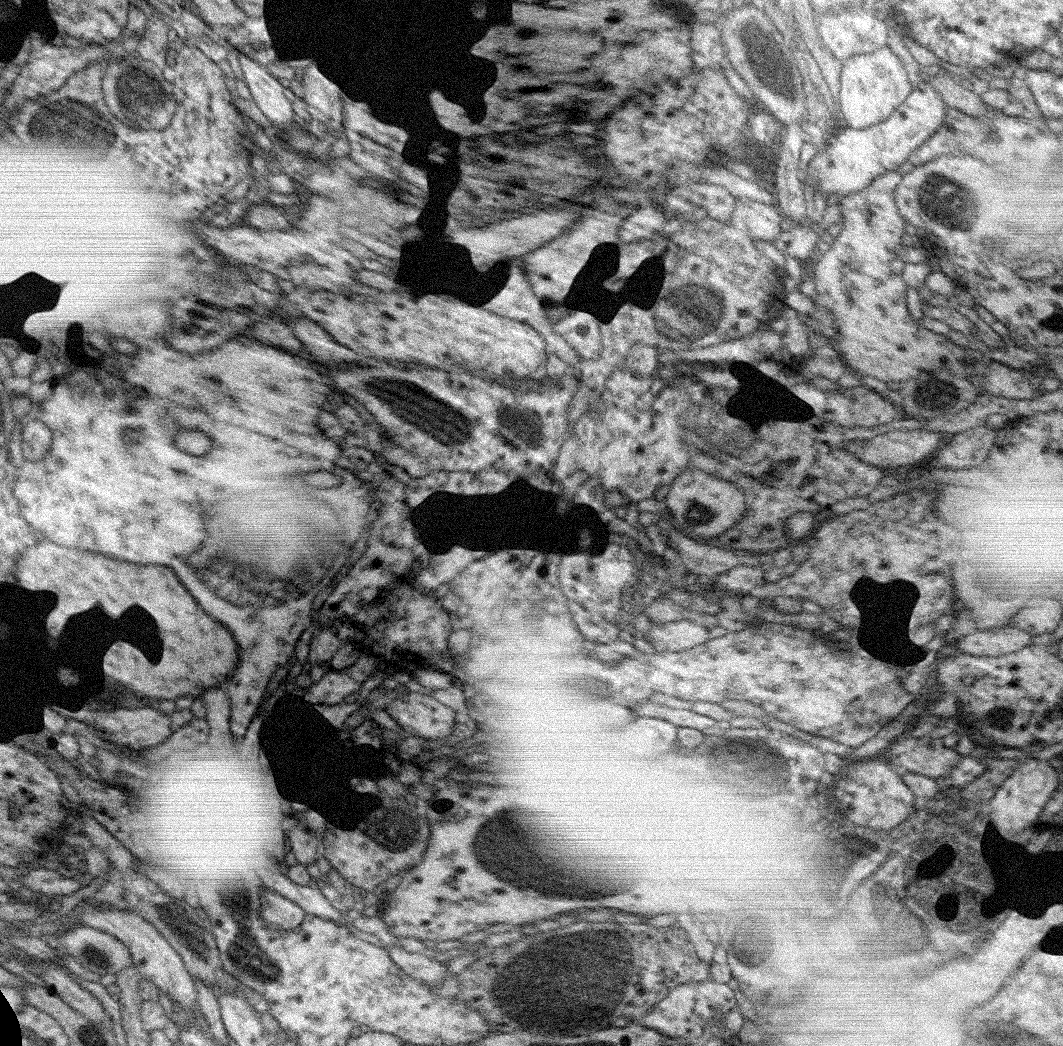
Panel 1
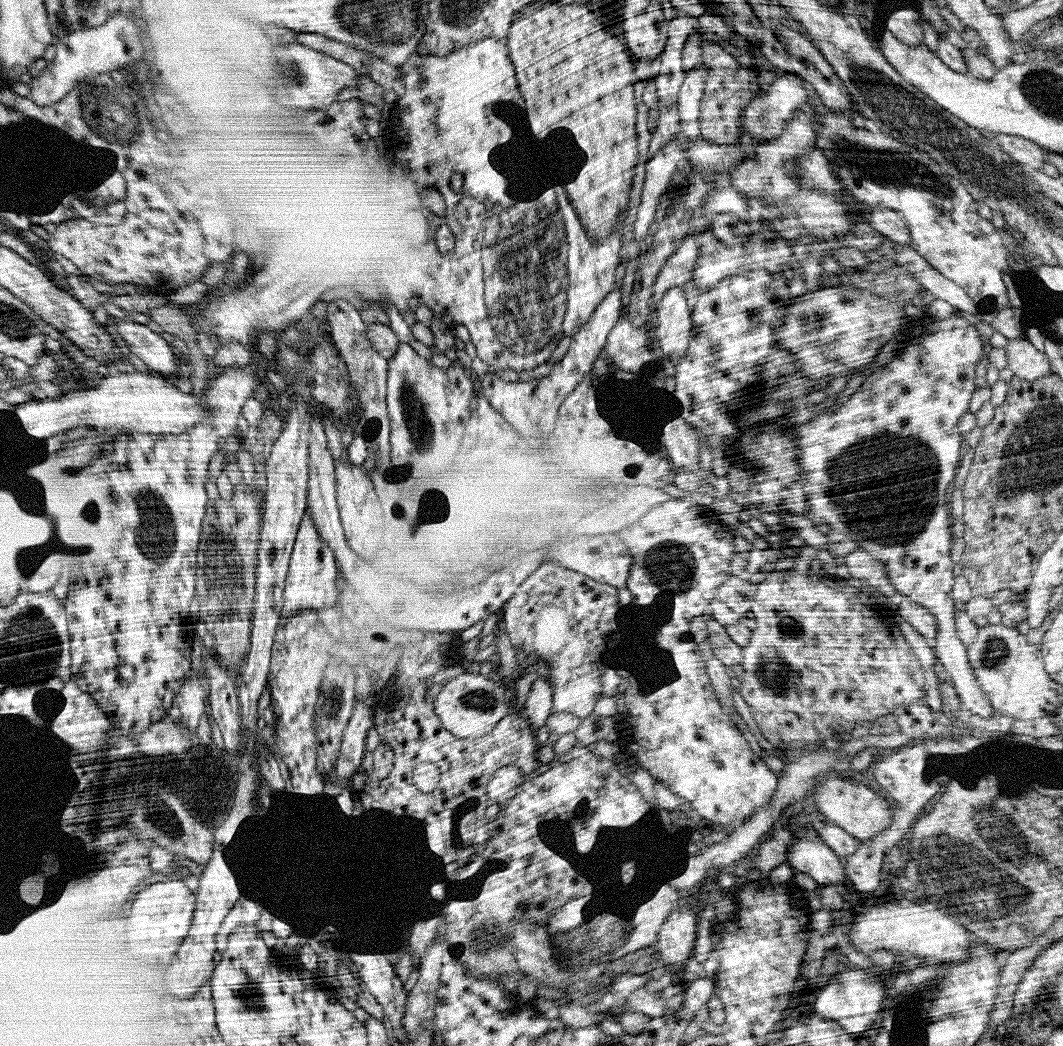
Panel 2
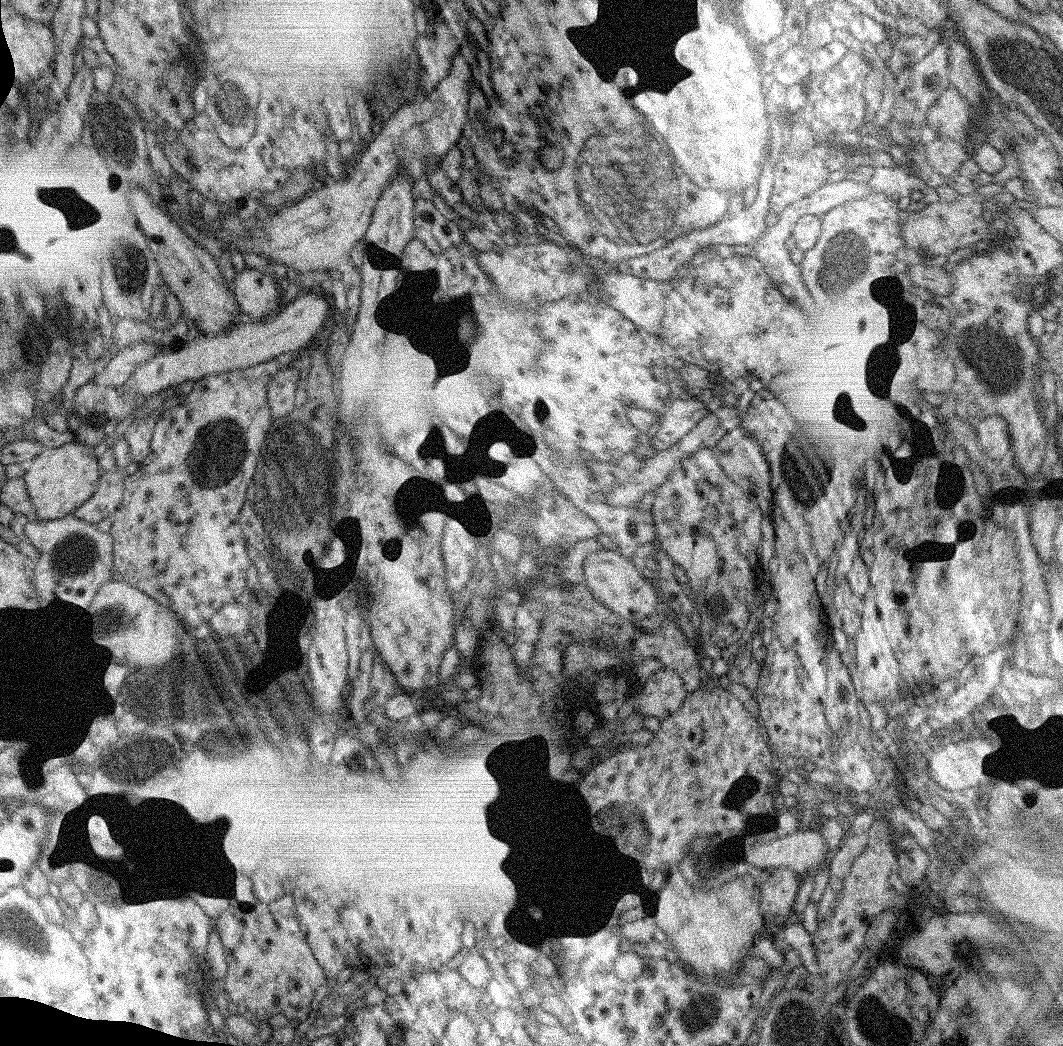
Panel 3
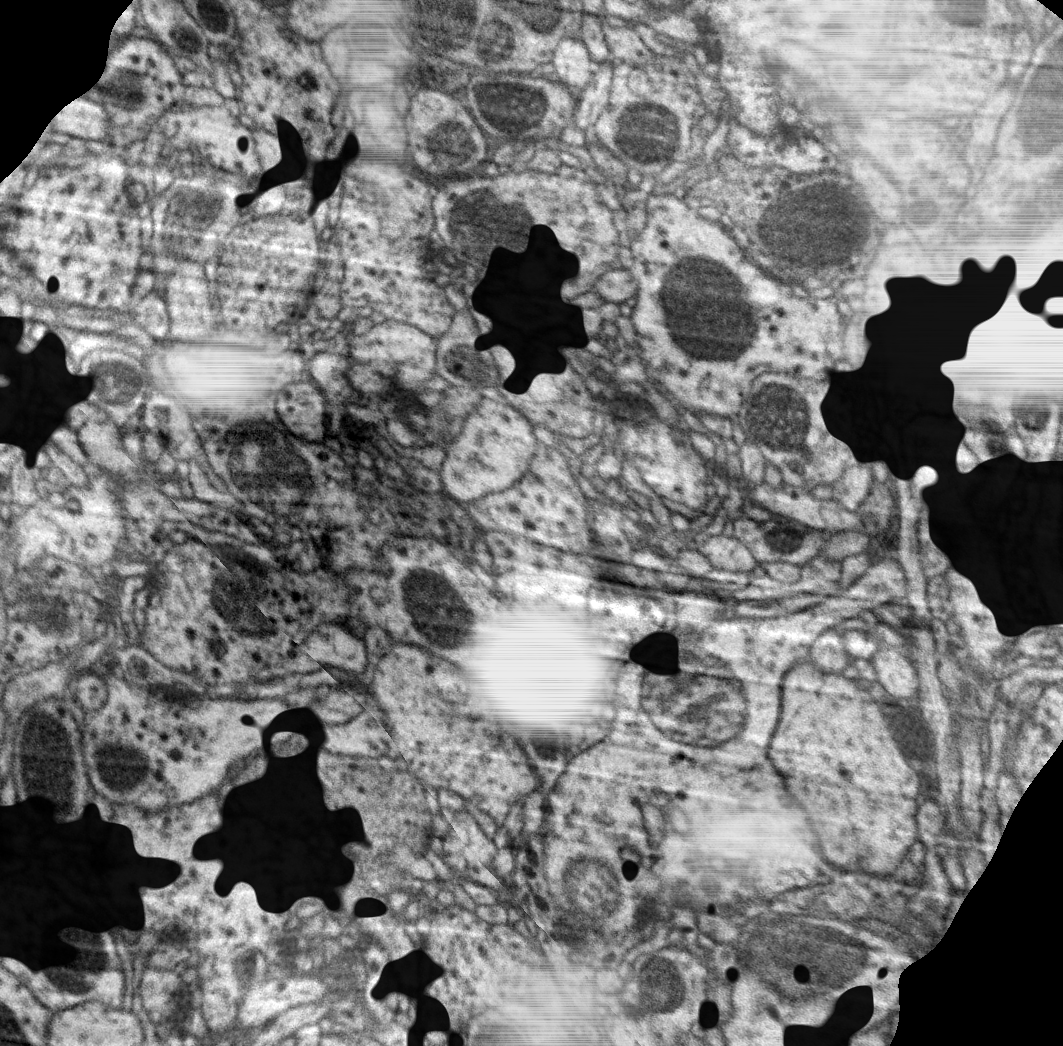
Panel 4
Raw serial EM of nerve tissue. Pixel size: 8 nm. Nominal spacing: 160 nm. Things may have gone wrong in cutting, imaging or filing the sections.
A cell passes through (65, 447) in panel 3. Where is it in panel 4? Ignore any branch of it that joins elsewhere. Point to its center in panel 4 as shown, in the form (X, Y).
(90, 1041)

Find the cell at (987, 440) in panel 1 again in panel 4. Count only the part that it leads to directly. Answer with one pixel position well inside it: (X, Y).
(149, 310)

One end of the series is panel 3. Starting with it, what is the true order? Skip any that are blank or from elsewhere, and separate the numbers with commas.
3, 2, 1, 4

